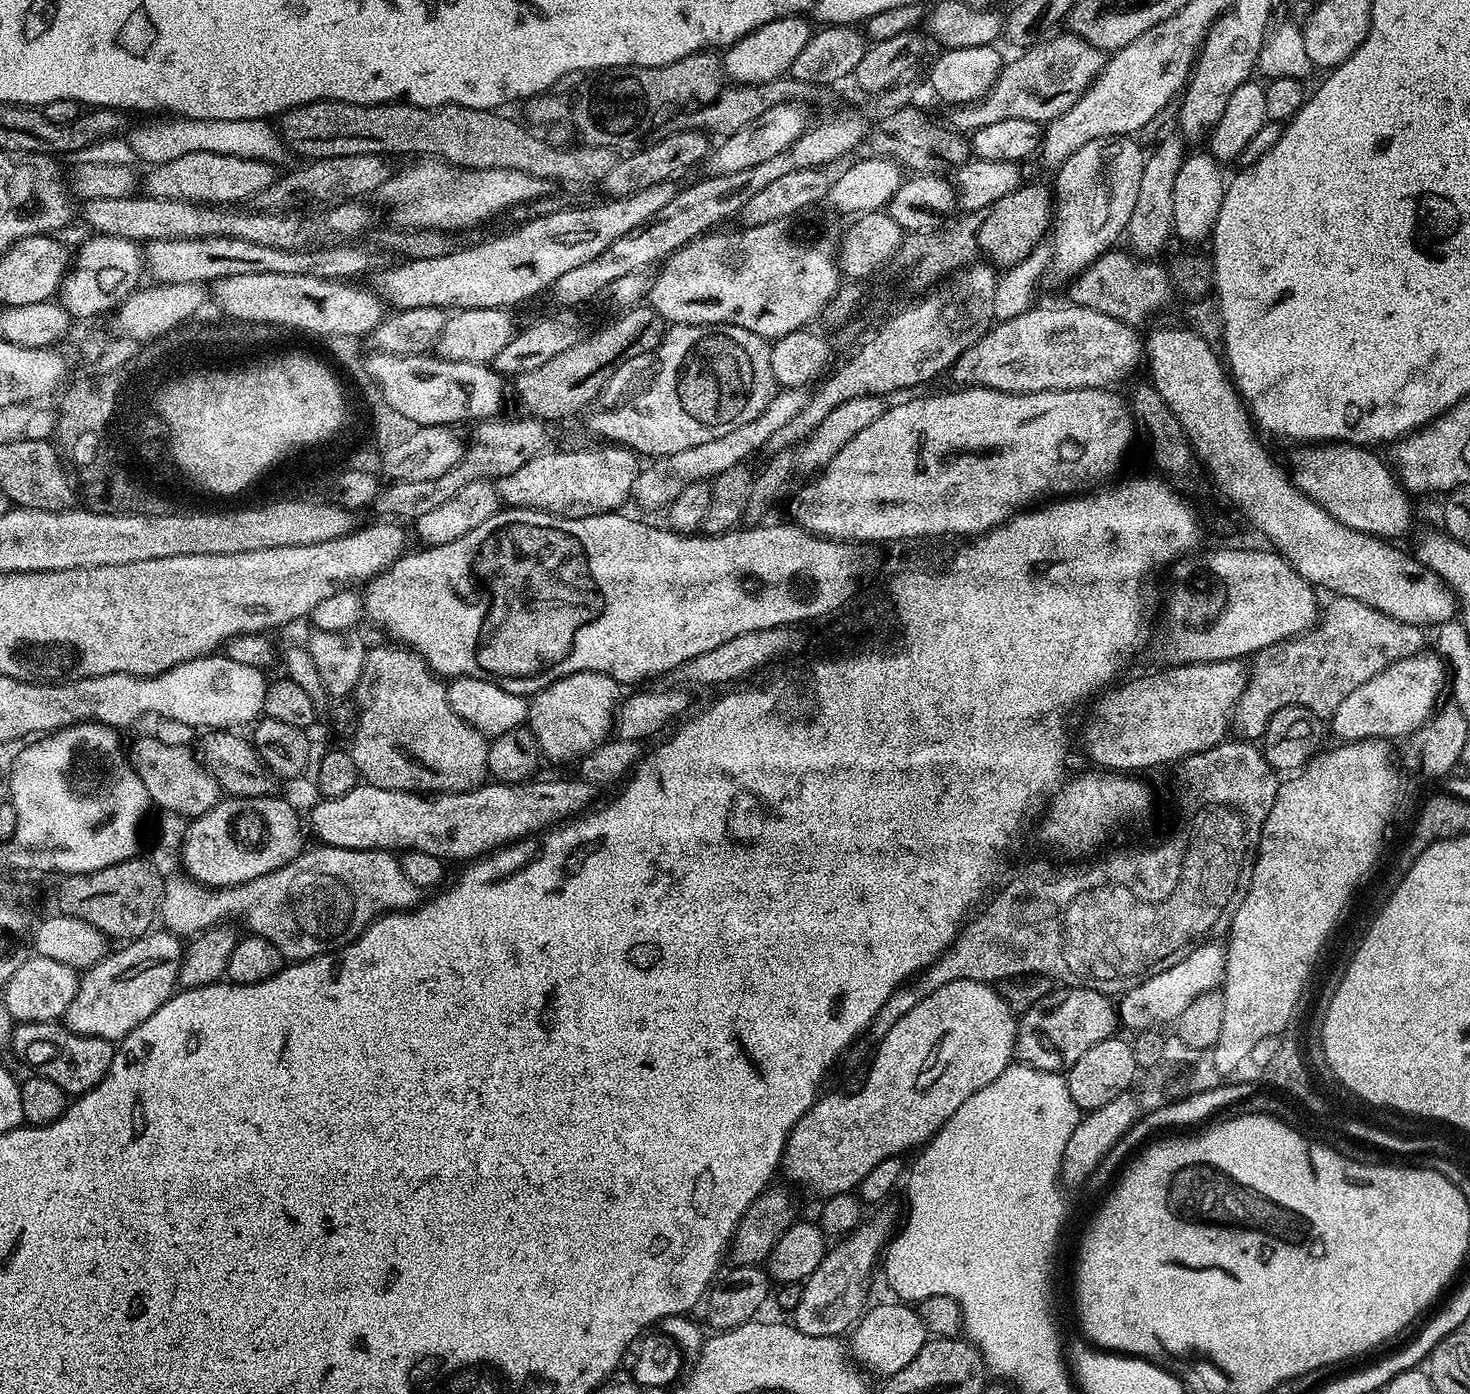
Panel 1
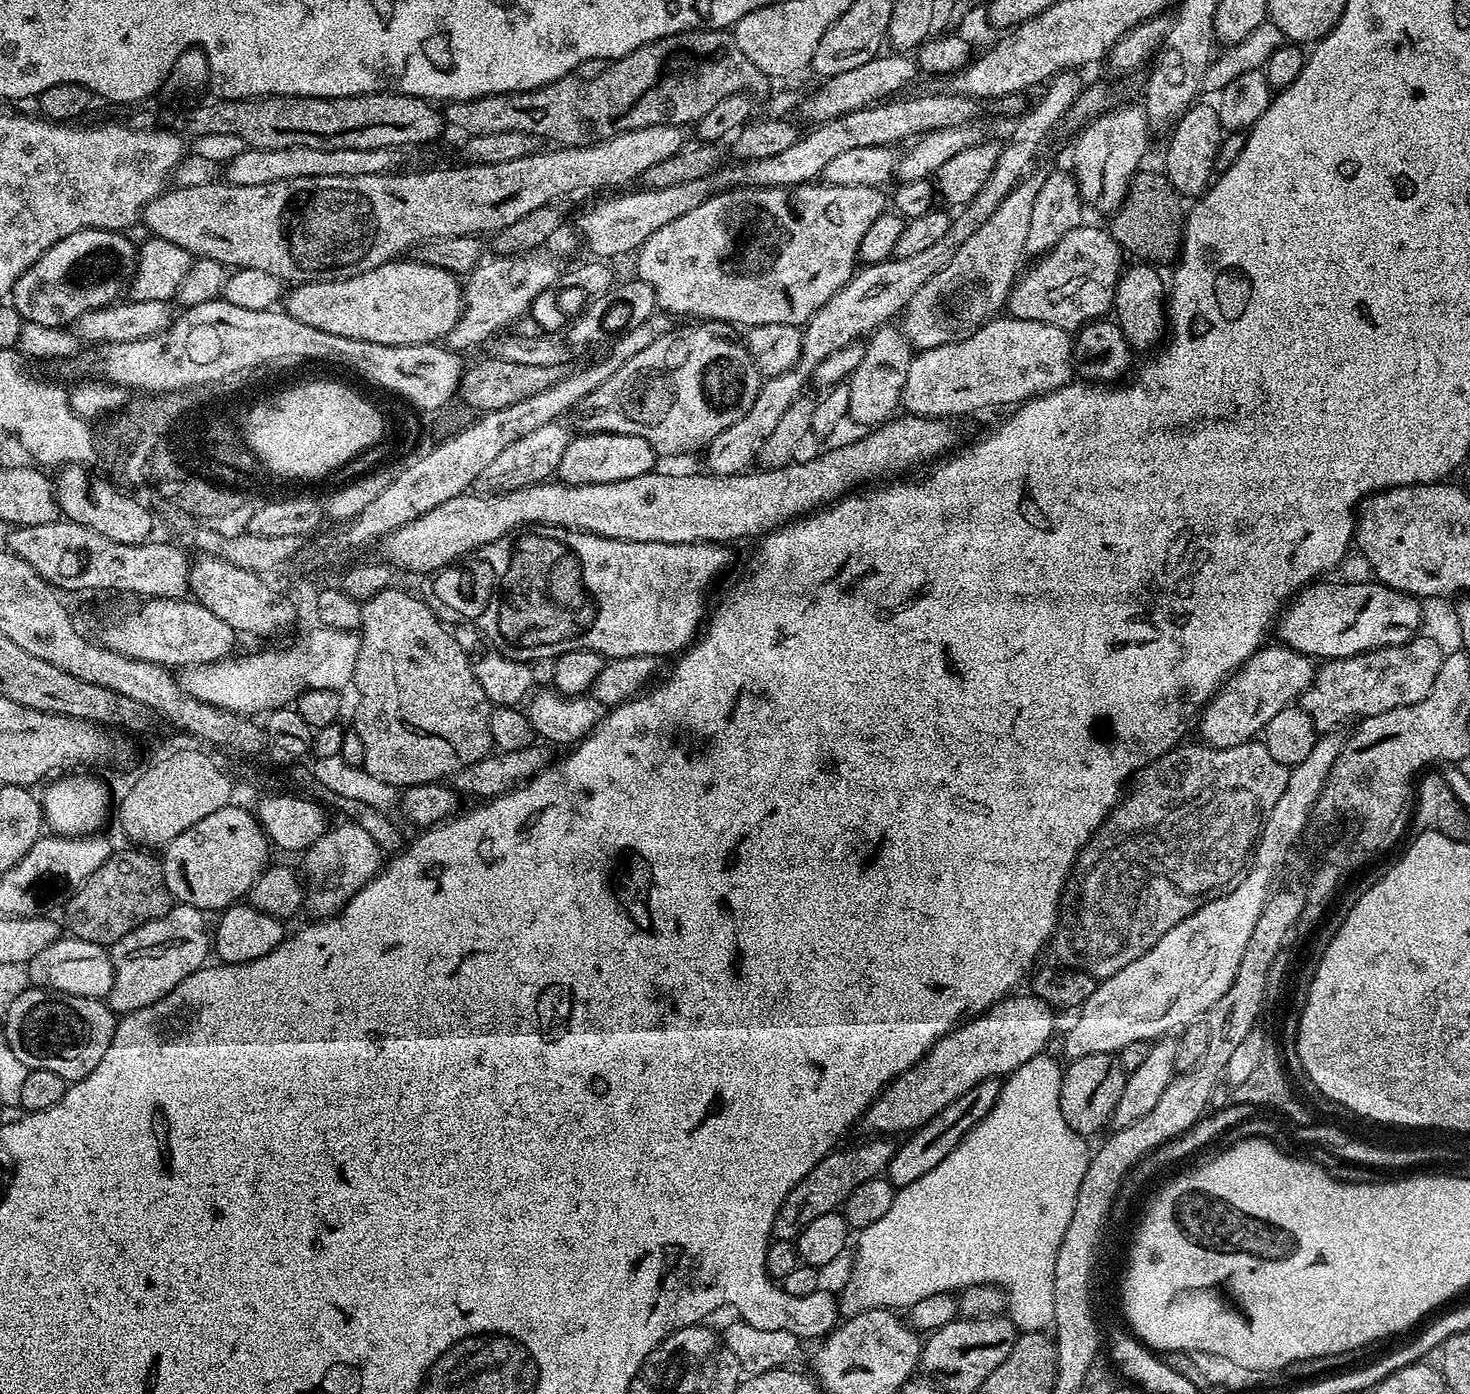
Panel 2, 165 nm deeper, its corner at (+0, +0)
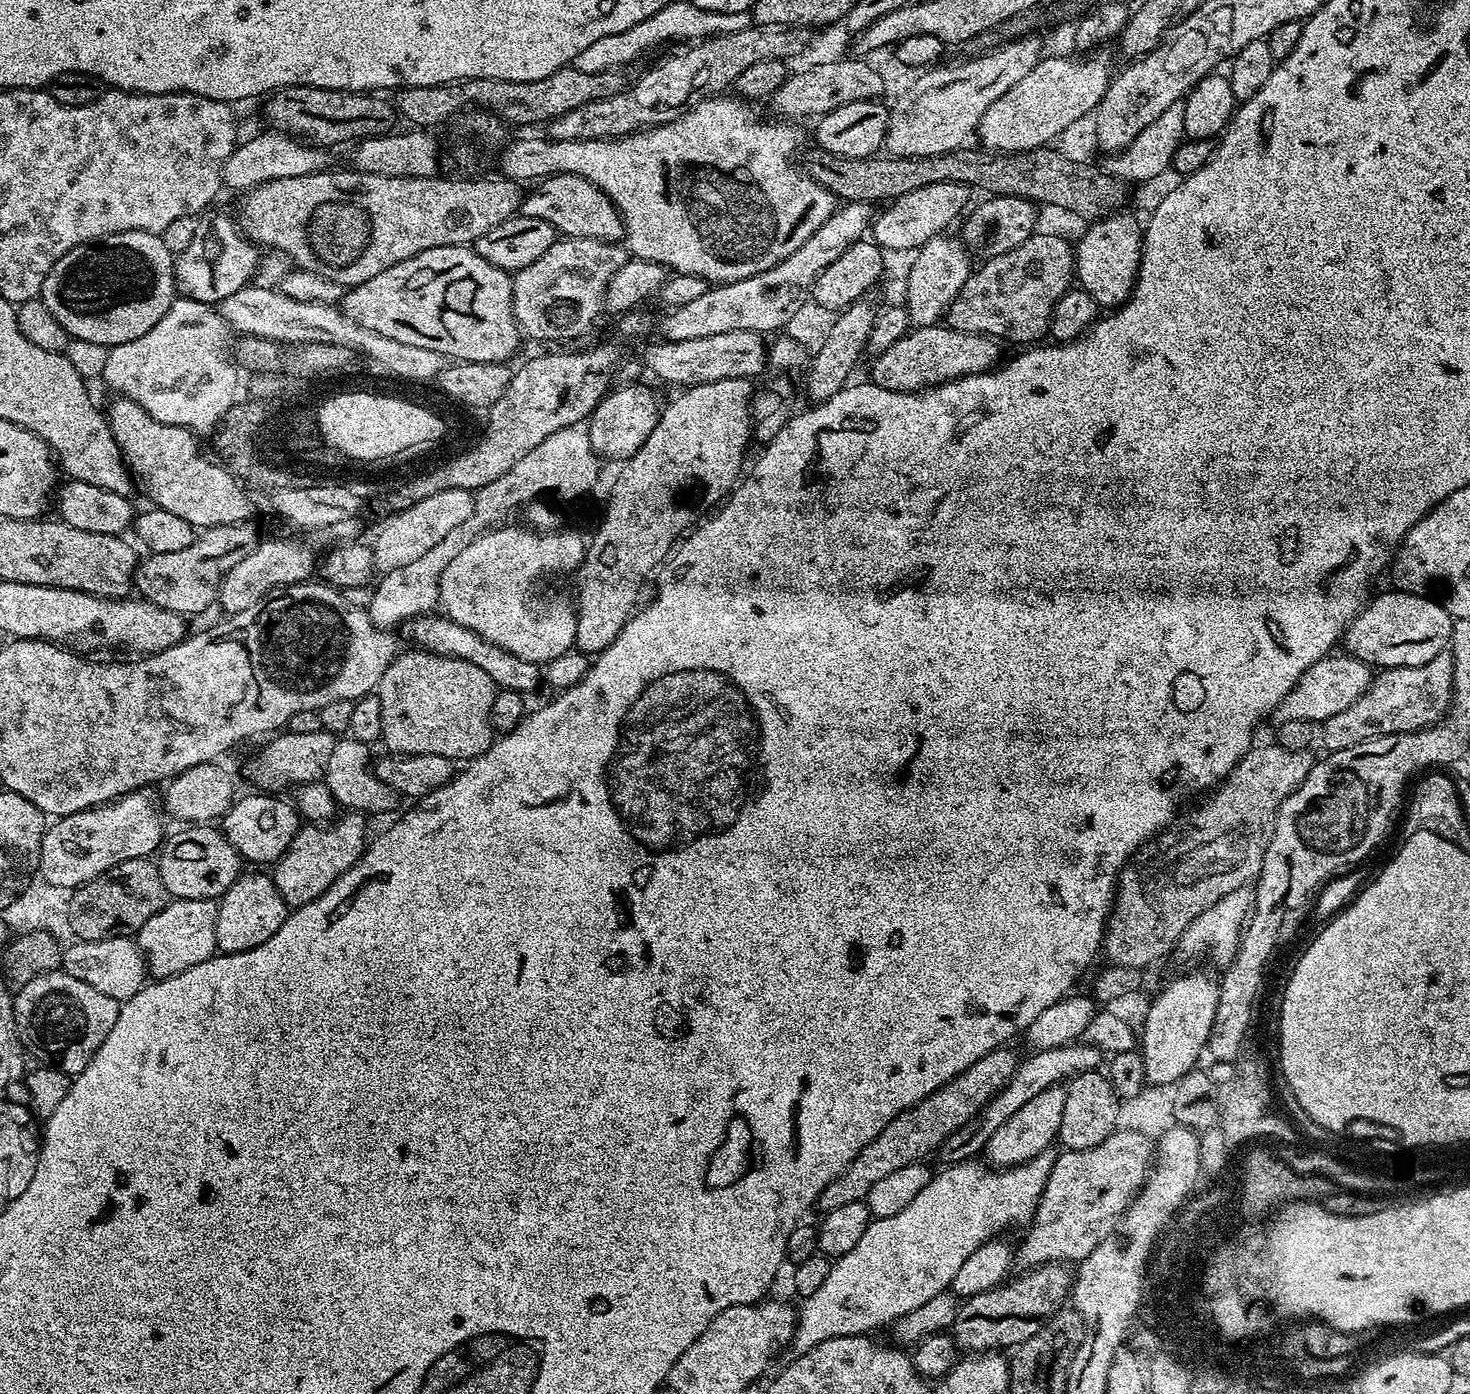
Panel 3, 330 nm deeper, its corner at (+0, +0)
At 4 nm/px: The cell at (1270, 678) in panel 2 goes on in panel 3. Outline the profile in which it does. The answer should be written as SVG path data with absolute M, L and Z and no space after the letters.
M1351 654L1324 656L1306 674L1298 678L1298 682L1282 698L1282 702L1273 710L1271 719L1277 725L1290 722L1291 719L1304 719L1311 722L1323 722L1326 718L1334 718L1334 714L1346 710L1372 685L1373 669L1366 662L1354 658Z

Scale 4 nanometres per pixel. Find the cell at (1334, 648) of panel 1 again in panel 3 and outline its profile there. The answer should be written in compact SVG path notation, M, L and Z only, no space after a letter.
M1448 650L1439 652L1422 666L1383 669L1373 675L1372 685L1353 704L1346 706L1346 710L1334 714L1334 718L1323 720L1325 749L1337 752L1375 736L1416 732L1435 724L1452 703L1453 674L1452 653Z

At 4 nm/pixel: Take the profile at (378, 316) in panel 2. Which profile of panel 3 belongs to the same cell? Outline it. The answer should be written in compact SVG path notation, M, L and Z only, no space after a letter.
M462 244L422 250L422 254L406 258L406 262L398 262L390 266L390 270L374 274L374 278L345 291L342 309L354 322L367 330L374 330L395 342L440 351L452 362L508 362L515 354L520 340L522 341L522 333L516 325L512 309L512 276L498 266L490 266L486 258L476 253L475 247Z

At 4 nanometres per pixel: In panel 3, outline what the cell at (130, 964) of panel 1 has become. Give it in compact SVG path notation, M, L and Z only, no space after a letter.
M169 899L168 904L146 926L136 931L134 941L140 948L147 964L147 971L153 977L173 976L198 962L206 962L217 955L216 923L218 922L218 904L216 900L177 900Z

